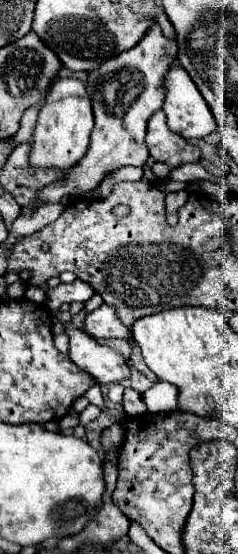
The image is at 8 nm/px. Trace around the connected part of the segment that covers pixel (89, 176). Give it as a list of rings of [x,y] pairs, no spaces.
[[[152,25],[150,31],[140,39],[130,51],[112,57],[100,69],[88,73],[88,93],[94,107],[94,129],[88,153],[70,169],[66,183],[48,185],[42,191],[42,203],[58,203],[64,195],[80,193],[98,187],[102,177],[108,171],[114,171],[124,165],[142,167],[148,159],[148,147],[144,141],[148,119],[162,109],[164,103],[164,77],[174,63],[176,43],[166,39],[158,25]]]

